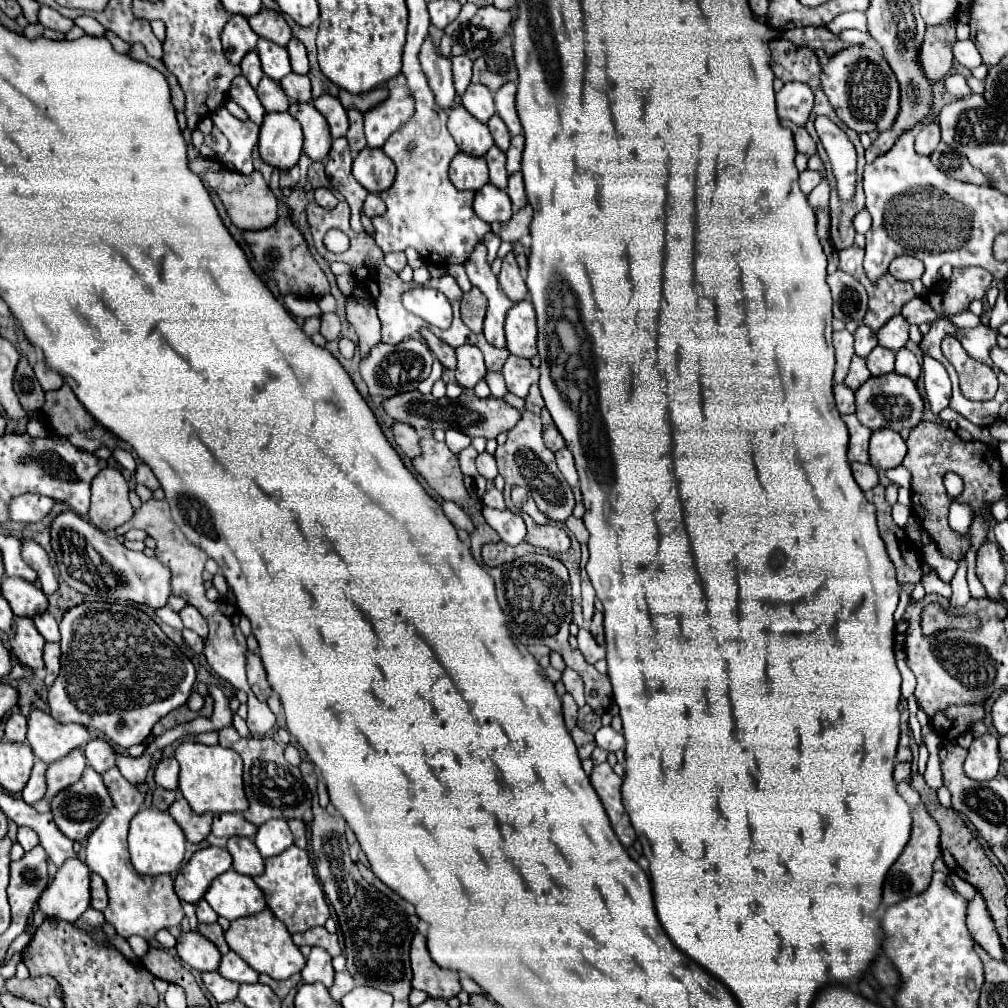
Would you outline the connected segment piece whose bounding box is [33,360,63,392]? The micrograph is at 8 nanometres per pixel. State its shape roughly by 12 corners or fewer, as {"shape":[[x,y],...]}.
{"shape":[[43,360],[33,370],[45,392],[63,386],[61,376]]}

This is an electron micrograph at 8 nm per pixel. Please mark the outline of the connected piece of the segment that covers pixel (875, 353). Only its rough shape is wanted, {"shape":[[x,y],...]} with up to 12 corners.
{"shape":[[875,346],[865,360],[873,376],[893,372],[895,352]]}

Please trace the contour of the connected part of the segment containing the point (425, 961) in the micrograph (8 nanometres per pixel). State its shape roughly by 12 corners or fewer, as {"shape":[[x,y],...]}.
{"shape":[[425,936],[411,942],[411,986],[449,1000],[461,990],[459,974],[431,960]]}

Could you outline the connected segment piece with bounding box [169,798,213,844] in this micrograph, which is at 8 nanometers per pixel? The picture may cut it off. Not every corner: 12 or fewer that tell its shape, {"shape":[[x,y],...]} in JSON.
{"shape":[[185,798],[169,806],[189,842],[211,832],[213,814],[195,814]]}

